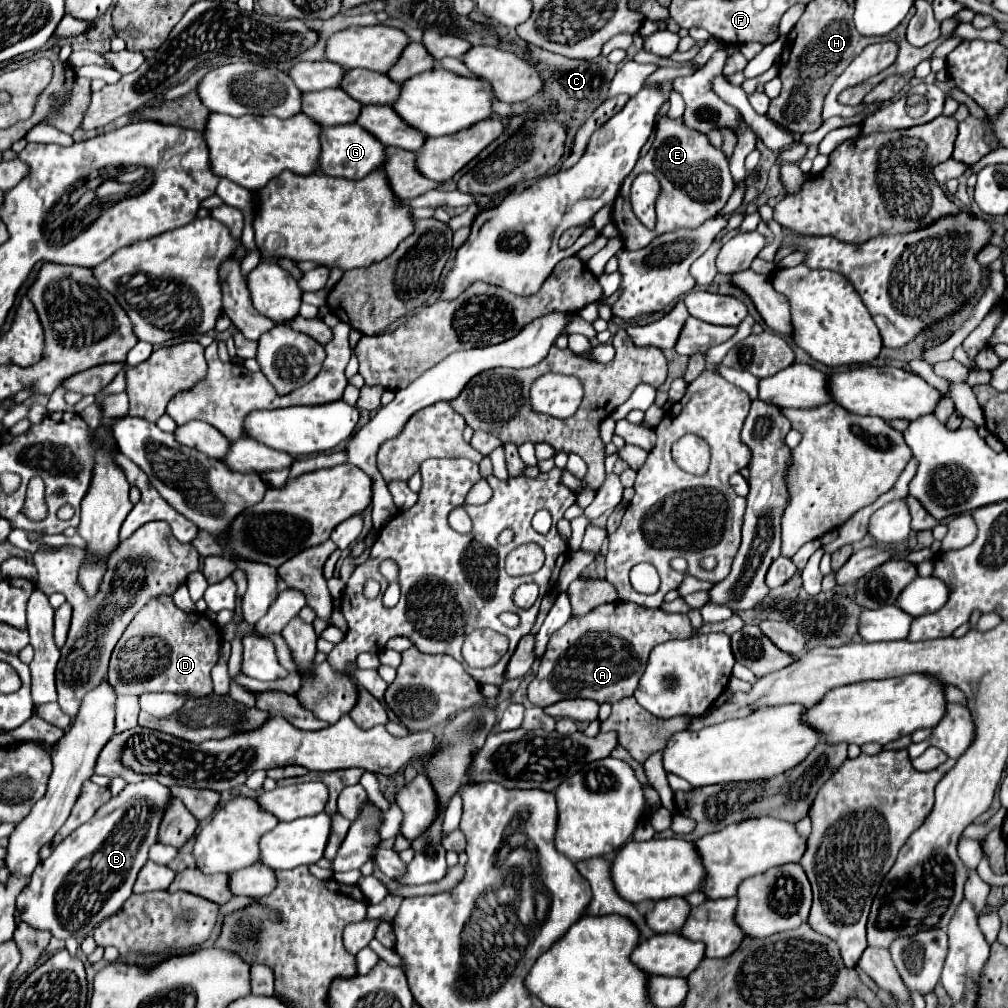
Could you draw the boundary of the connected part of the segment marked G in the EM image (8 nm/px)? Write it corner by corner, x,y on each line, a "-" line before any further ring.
336,125
324,127
322,135
322,155
320,155
320,171
332,177
346,177
346,179
364,179
370,171
382,167
382,159
386,159
386,147
374,139
366,129
352,125

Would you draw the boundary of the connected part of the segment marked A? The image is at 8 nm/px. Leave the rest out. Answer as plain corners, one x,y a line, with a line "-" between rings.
626,601
600,605
588,615
570,619
564,627
554,631
546,655
540,659
538,675
528,685
528,699
538,707
576,697
596,703
616,703
636,691
652,647
670,639
688,639
690,635
692,627
688,615
664,613
662,609

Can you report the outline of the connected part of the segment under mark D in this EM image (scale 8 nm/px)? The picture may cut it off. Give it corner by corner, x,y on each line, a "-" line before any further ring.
170,595
150,599
130,627
118,639
114,655
110,657
108,679
116,695
144,695
154,691
190,691
190,697
212,693
210,671
218,663
222,633
216,621
206,613
186,613
174,607

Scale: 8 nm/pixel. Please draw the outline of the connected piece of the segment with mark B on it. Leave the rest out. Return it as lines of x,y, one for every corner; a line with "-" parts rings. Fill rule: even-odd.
146,779
140,783
128,783
116,797
112,797
106,805
102,805
90,821
80,825
76,831
72,831
54,851
48,859
40,861
36,867
30,883
22,889
22,893
16,899
16,909
22,917
22,921
30,923
36,929
48,929
56,939
84,939
92,935
94,927
102,923
106,917
120,911
122,903
132,895
132,887
136,883
138,871
148,861
148,851
152,845
158,843
158,827
162,821
162,815
170,803
170,797
174,799
172,791
168,787
162,787
156,779
-
88,859
88,867
80,869
82,861

